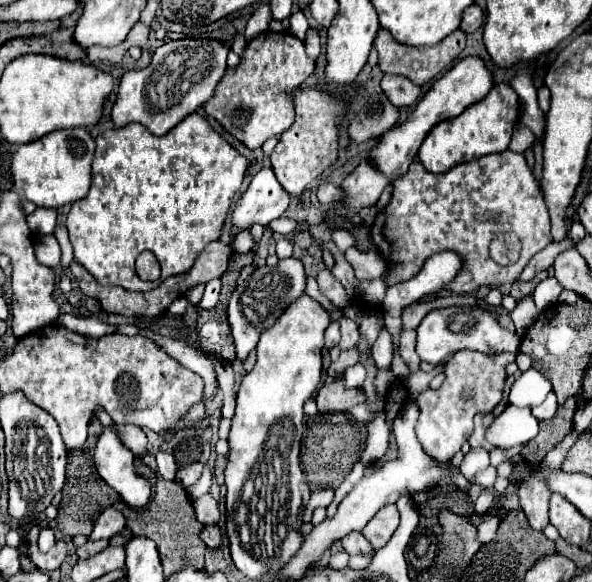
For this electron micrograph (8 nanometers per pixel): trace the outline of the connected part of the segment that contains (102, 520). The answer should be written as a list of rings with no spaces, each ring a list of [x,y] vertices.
[[[108,507],[104,509],[96,523],[94,523],[94,531],[90,535],[90,541],[98,541],[98,539],[110,539],[116,533],[120,533],[126,527],[126,519],[124,515],[116,509],[116,507]]]

